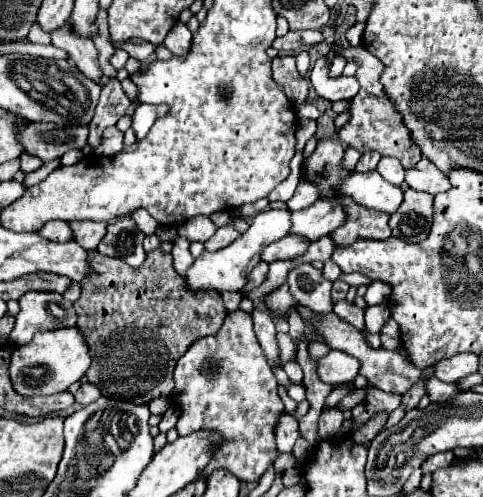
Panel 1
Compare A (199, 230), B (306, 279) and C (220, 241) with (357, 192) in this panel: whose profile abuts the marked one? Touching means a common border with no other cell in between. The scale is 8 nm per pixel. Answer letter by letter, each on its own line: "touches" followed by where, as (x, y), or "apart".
A: apart
B: apart
C: apart

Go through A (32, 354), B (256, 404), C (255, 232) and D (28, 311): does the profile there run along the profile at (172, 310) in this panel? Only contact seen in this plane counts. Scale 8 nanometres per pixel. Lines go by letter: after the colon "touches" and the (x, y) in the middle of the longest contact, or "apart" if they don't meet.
A: touches (87, 346)
B: touches (187, 350)
C: touches (200, 288)
D: touches (76, 314)

